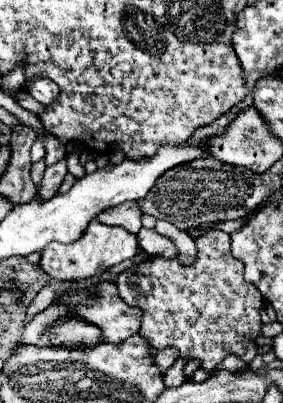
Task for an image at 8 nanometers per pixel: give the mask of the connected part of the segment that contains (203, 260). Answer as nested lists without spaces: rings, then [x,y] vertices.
[[[208,230],[204,236],[196,238],[196,260],[190,266],[180,264],[180,258],[160,258],[152,256],[142,266],[132,266],[118,276],[118,292],[128,306],[136,306],[142,310],[142,328],[140,334],[152,344],[156,350],[176,348],[182,358],[200,360],[200,368],[212,372],[226,356],[236,354],[246,364],[254,360],[258,354],[256,340],[262,336],[262,320],[260,308],[264,298],[260,290],[244,280],[244,264],[238,262],[230,252],[230,234],[222,230]]]

